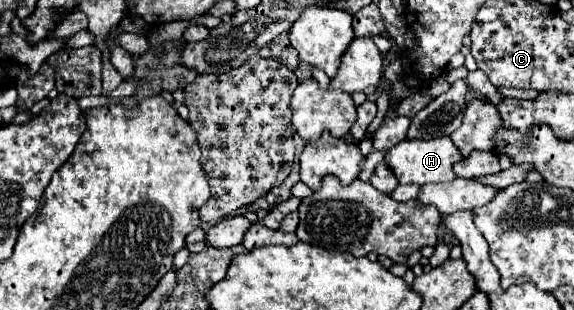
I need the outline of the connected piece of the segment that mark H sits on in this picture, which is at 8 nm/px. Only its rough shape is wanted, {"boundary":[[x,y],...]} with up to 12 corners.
{"boundary":[[451,138],[403,140],[385,152],[399,184],[451,182]]}

